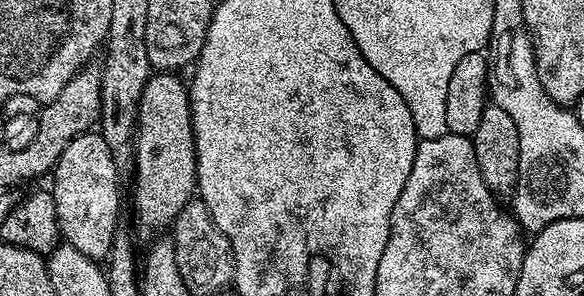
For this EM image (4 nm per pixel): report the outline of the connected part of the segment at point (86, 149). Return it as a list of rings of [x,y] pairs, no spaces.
[[[92,130],[73,138],[55,163],[53,195],[62,239],[81,254],[96,262],[106,261],[119,220],[119,180],[121,173],[115,168],[113,154],[98,131]]]

